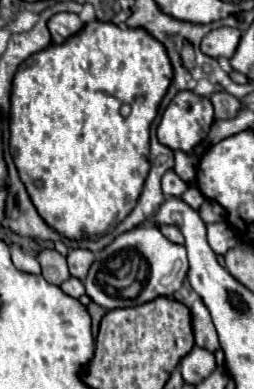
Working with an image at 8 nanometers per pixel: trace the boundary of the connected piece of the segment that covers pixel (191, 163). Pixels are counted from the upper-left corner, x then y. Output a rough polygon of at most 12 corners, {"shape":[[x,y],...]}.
{"shape":[[176,152],[174,172],[188,184],[196,178],[196,158]]}

